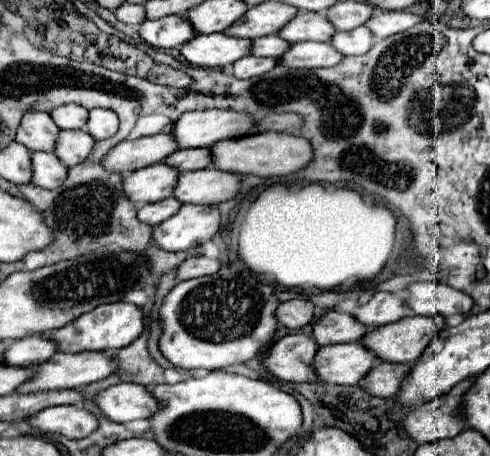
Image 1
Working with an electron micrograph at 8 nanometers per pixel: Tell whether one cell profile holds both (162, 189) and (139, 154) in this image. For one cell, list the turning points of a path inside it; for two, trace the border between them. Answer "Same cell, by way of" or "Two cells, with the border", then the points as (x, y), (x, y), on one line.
Two cells, with the border (124, 175), (126, 175), (128, 172), (137, 171), (137, 169), (142, 169), (143, 167), (150, 167), (151, 165), (156, 165), (157, 163), (165, 162)

